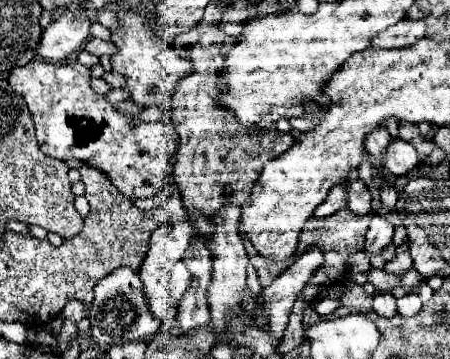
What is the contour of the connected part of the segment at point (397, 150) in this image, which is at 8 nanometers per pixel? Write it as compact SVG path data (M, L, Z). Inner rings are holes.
M398 137L389 145L385 157L385 169L393 175L407 175L418 166L418 153L415 147Z

